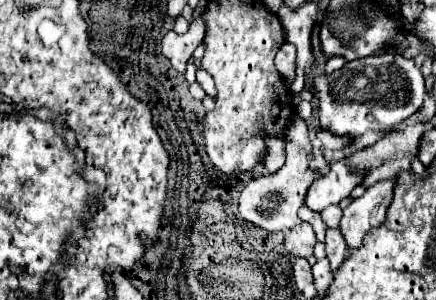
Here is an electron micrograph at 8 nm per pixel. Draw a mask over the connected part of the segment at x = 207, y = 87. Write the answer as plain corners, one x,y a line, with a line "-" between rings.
198,70
198,80
196,80
202,88
204,88
204,92
208,94
208,96
212,96
212,98
216,98
216,88
214,85
214,80
210,78
210,74
206,72
206,70

